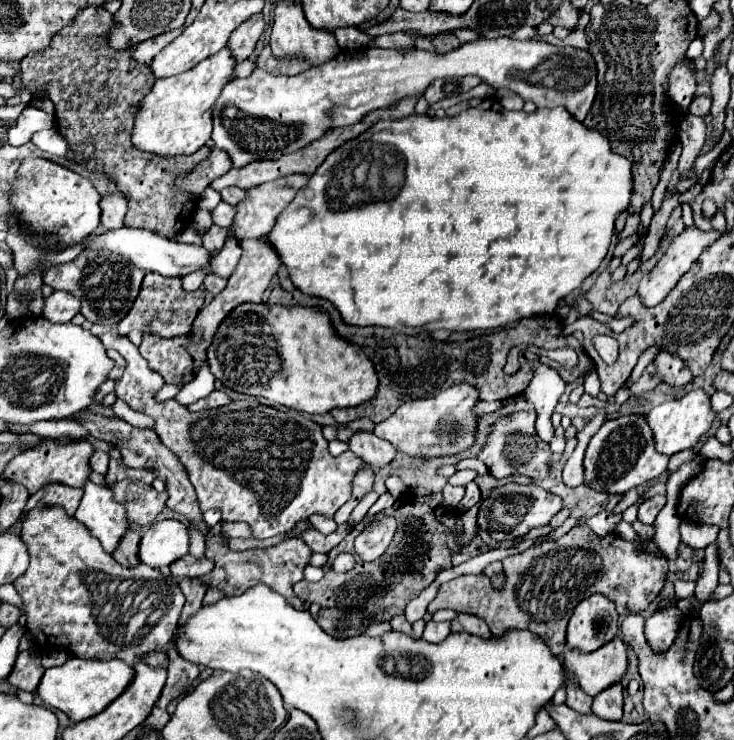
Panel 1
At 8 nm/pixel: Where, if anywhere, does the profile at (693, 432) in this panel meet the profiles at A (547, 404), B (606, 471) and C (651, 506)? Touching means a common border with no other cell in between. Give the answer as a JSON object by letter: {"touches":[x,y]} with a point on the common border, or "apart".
{"A":"apart","B":{"touches":[653,438]},"C":"apart"}

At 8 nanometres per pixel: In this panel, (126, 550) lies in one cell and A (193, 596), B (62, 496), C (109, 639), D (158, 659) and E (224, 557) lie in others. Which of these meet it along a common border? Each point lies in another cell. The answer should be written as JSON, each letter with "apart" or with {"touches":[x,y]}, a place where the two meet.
{"A":"apart","B":"apart","C":{"touches":[121,563]},"D":"apart","E":"apart"}

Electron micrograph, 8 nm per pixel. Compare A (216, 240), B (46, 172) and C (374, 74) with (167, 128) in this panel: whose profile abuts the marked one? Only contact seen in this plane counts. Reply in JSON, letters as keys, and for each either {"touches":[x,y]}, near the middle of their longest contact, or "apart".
{"A":"apart","B":"apart","C":{"touches":[214,107]}}

